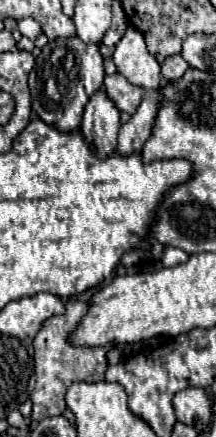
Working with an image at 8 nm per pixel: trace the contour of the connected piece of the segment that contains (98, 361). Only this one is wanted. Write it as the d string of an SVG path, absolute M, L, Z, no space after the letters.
M67 299L67 311L59 317L51 317L45 321L43 329L37 333L35 345L35 389L31 393L33 401L33 421L43 421L45 417L61 415L65 411L65 391L73 381L103 381L107 371L107 353L115 349L115 343L107 343L103 347L75 347L71 343L71 335L77 331L83 315L89 311L89 303Z

